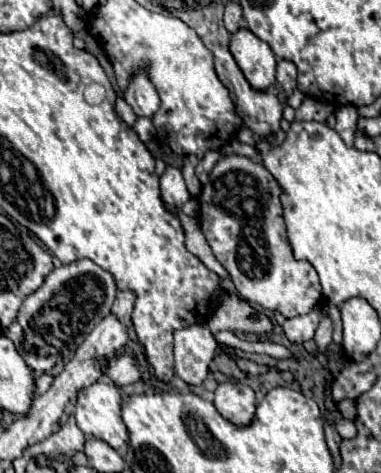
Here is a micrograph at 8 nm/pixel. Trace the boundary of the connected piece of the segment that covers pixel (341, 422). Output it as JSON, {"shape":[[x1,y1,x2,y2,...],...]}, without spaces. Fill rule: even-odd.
{"shape":[[338,419,336,421,336,429,338,429,338,433,340,433,342,439,354,439,356,437,356,427,348,419]]}

